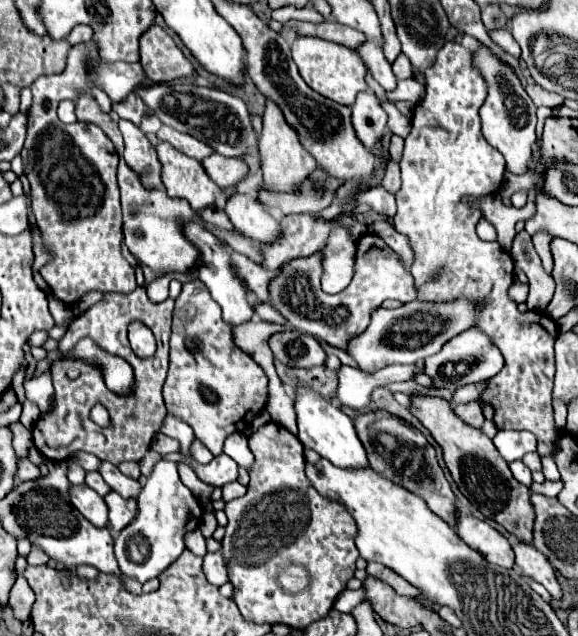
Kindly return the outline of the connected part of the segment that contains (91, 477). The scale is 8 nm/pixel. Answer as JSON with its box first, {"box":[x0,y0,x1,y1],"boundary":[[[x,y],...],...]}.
{"box":[85,471,111,495],"boundary":[[[95,471],[87,473],[87,477],[85,477],[85,483],[87,483],[91,489],[95,489],[99,495],[107,495],[107,491],[111,491],[111,489],[107,487],[107,483],[103,481],[103,477],[101,477],[99,473],[95,473]]]}

